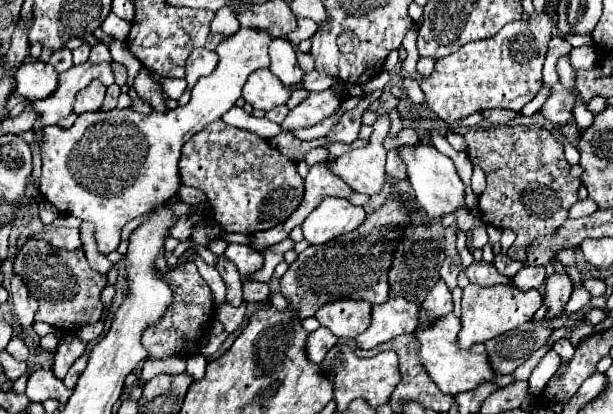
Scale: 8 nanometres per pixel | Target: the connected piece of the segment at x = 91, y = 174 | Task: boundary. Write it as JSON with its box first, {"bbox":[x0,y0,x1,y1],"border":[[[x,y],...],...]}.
{"bbox":[41,29,271,247],"border":[[[239,29],[235,35],[217,45],[219,65],[209,77],[201,77],[191,91],[191,99],[187,105],[171,109],[169,113],[141,115],[133,109],[113,109],[113,111],[95,111],[83,113],[77,117],[73,127],[61,129],[59,125],[43,127],[43,177],[41,177],[41,193],[43,197],[63,215],[73,215],[83,221],[91,221],[95,225],[95,239],[99,247],[119,247],[121,229],[135,217],[147,215],[151,209],[163,205],[173,195],[177,195],[181,187],[177,163],[183,143],[187,143],[197,131],[207,127],[209,123],[221,119],[235,101],[241,97],[241,89],[247,77],[257,71],[269,67],[269,43],[271,35],[263,29]]]}

